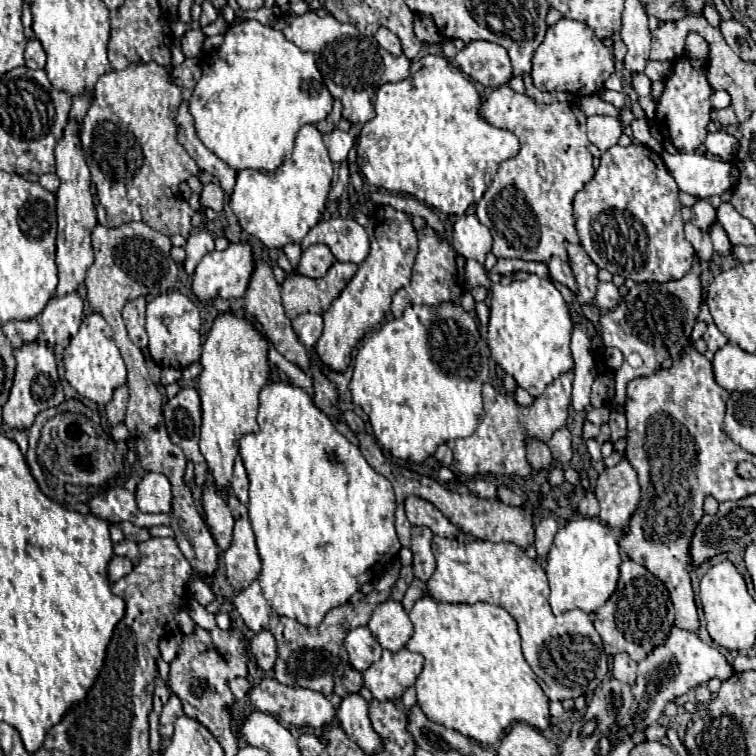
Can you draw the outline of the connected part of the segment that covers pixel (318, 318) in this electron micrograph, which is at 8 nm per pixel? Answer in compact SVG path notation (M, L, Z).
M314 313L298 315L292 321L292 327L298 339L304 343L304 347L312 349L318 343L318 337L322 335L322 315L314 315Z

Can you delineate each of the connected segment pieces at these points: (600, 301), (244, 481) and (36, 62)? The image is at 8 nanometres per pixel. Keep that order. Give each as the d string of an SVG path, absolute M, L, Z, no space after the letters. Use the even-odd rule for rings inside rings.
M598 283L598 291L596 291L596 305L598 309L614 309L614 305L620 301L620 293L616 289L614 283Z
M236 459L234 463L234 475L230 479L230 491L236 499L240 499L240 503L248 505L248 477L244 471L244 465L240 459Z
M30 39L26 43L26 67L30 69L44 69L46 65L46 53L38 39Z

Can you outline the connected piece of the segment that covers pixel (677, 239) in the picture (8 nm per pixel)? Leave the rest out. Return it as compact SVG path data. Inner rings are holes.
M614 145L600 157L600 167L594 177L576 193L574 197L574 219L580 237L580 245L590 255L590 259L612 275L620 275L632 281L672 281L684 277L694 263L694 247L684 237L684 221L680 217L678 187L668 169L664 167L662 157L656 153L656 159L650 149L644 145Z

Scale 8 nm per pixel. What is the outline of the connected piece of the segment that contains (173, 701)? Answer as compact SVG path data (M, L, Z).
M172 695L172 697L168 699L168 703L164 705L164 709L162 709L162 715L160 715L160 735L162 735L164 739L170 739L170 737L172 737L172 733L174 733L174 723L176 723L176 719L178 719L182 713L184 713L184 711L182 711L180 699L178 699L176 695Z

